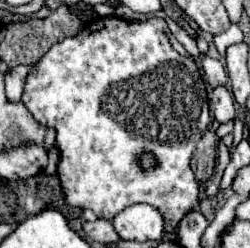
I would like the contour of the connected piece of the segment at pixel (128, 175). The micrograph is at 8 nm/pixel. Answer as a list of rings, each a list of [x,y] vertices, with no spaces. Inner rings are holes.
[[[110,16],[110,18],[100,18],[98,22],[86,26],[80,34],[64,38],[60,42],[56,42],[30,70],[28,78],[26,78],[26,86],[22,92],[22,102],[28,108],[28,112],[34,116],[34,120],[40,126],[52,126],[56,130],[56,148],[60,150],[60,162],[58,162],[58,178],[60,178],[60,186],[66,198],[66,204],[76,206],[76,208],[90,208],[98,218],[106,218],[112,220],[118,212],[122,212],[124,208],[132,206],[132,204],[150,204],[154,208],[158,208],[158,212],[166,218],[166,232],[174,232],[174,228],[178,226],[178,222],[182,220],[182,216],[194,206],[198,204],[198,194],[200,194],[200,186],[198,180],[194,176],[194,172],[190,170],[190,158],[192,152],[196,148],[196,142],[202,138],[202,134],[208,130],[210,126],[210,116],[208,116],[208,100],[206,100],[206,84],[202,80],[202,74],[196,66],[196,62],[192,58],[180,56],[170,40],[168,40],[168,32],[170,28],[166,26],[166,22],[162,18],[146,18],[140,22],[126,22],[122,18]],[[142,152],[150,152],[156,156],[156,164],[150,170],[144,170],[140,166],[140,154]]]

